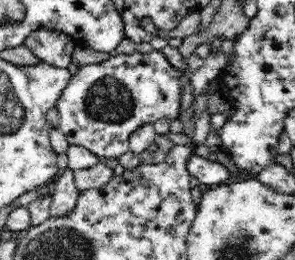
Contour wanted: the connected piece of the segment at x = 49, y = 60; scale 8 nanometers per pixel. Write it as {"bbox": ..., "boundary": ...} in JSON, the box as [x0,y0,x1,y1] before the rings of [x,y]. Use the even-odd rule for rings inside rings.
{"bbox":[23,28,78,68],"boundary":[[[48,28],[31,32],[23,44],[40,62],[56,68],[68,68],[78,46],[71,35]]]}

